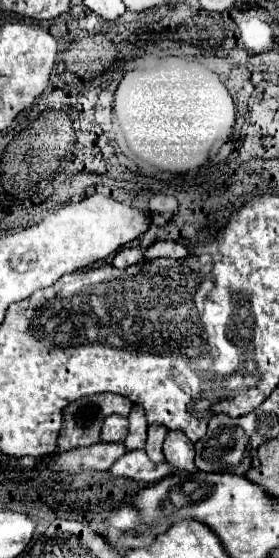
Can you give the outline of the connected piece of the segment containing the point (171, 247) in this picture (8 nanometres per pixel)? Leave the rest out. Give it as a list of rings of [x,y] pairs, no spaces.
[[[154,242],[150,248],[144,250],[146,260],[154,258],[186,258],[186,248],[178,242]]]

